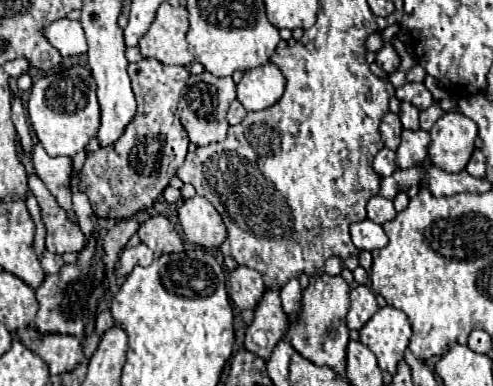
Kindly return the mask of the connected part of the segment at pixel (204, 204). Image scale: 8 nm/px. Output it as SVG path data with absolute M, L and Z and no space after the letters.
M201 195L187 199L177 209L177 215L179 215L179 223L183 227L187 241L191 241L195 245L201 245L205 249L213 249L213 247L219 247L227 237L221 215Z

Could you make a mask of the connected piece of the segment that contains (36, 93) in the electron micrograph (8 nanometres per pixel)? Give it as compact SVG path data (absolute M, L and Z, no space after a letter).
M73 65L37 79L31 87L27 111L37 139L43 143L49 155L75 157L85 149L99 129L99 103L91 71L81 65Z

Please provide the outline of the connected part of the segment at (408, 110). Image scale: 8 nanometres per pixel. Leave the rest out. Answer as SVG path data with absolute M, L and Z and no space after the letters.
M401 103L401 113L399 113L403 127L417 131L419 129L419 109L415 109L411 103Z

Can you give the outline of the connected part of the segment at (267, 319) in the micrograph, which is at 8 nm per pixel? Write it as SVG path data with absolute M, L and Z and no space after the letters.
M267 289L255 309L253 323L247 327L245 347L263 359L269 359L277 341L283 339L285 329L287 317L279 305L279 291Z

